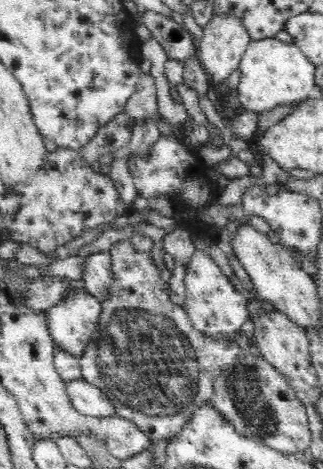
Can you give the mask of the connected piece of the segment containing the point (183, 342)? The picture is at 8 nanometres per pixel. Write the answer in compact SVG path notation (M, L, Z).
M127 238L110 247L110 254L112 268L118 278L114 281L114 294L102 301L100 326L80 358L82 379L100 387L111 399L115 399L118 415L135 422L151 440L166 438L168 441L191 419L193 411L205 399L210 399L216 376L237 362L244 342L213 342L195 330L185 308L169 300L168 284L161 279L151 252L137 252Z

